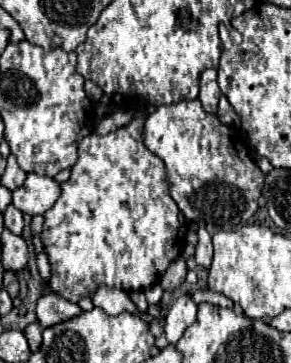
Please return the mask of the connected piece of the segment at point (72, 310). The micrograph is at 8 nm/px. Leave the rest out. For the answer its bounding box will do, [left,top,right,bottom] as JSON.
[36,293,82,327]

